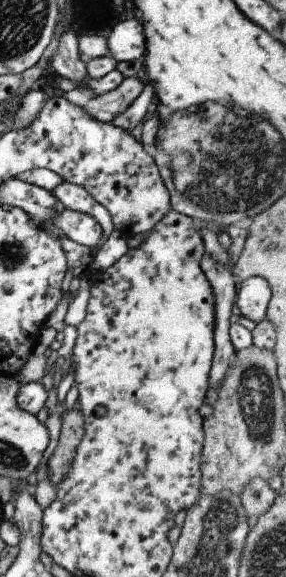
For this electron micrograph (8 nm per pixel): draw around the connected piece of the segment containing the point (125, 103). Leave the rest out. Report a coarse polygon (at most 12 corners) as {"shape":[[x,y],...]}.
{"shape":[[141,76],[123,78],[115,89],[87,101],[97,121],[115,115],[139,97]]}

